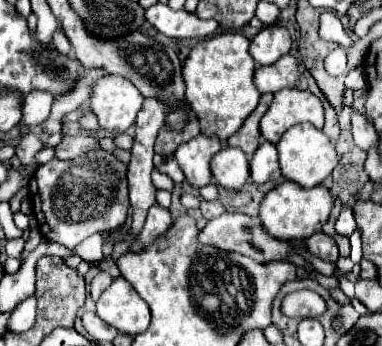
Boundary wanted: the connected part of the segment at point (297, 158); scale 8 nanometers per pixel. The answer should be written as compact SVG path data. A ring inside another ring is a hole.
M312 124L292 126L288 132L284 132L284 136L282 136L282 140L278 142L276 148L278 148L278 154L280 154L282 176L300 184L300 186L304 186L304 188L318 186L324 178L328 178L332 174L332 170L338 164L336 148L326 138L326 134L318 128L312 128Z

